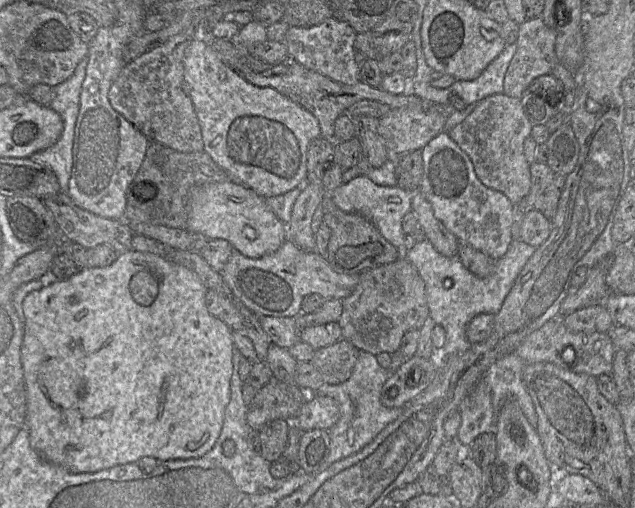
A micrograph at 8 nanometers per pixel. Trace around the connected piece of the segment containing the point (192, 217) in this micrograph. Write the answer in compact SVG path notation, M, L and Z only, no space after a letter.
M232 181L206 183L192 187L188 195L187 212L187 231L201 233L210 239L225 239L235 250L249 258L260 258L272 253L286 240L286 224L267 206L265 198L252 189Z

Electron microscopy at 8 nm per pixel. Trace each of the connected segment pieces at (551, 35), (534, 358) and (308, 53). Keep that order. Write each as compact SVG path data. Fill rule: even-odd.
M543 17L528 18L519 25L516 40L517 50L511 60L504 78L503 93L515 98L521 98L531 82L542 75L551 74L560 63L556 51L557 32L548 25L548 19Z
M558 315L529 334L514 351L526 363L549 362L576 373L594 377L611 375L617 349L605 332L573 332L564 324L564 316Z
M331 17L311 27L290 27L285 43L288 54L306 68L336 82L354 85L360 81L360 65L355 61L356 31L345 21Z

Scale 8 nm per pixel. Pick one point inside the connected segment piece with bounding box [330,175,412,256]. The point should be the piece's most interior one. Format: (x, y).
(385, 206)

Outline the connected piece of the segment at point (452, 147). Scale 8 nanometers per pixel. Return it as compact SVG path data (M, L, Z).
M442 131L439 133L421 151L424 171L420 190L432 204L436 218L458 238L461 244L470 245L495 260L504 256L513 242L511 228L516 206L503 192L488 187L481 182L470 157L450 137L448 132Z

